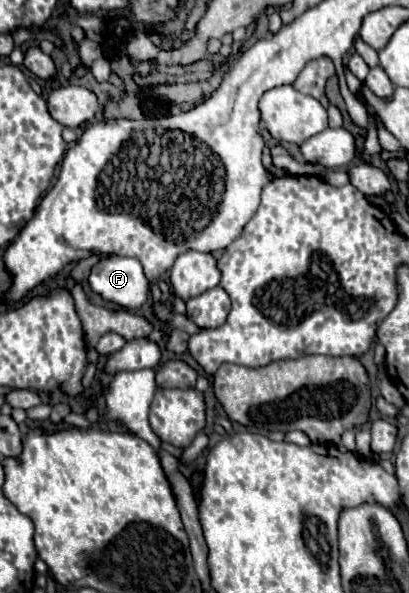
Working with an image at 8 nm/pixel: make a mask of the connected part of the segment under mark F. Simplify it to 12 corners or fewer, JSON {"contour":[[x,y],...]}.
{"contour":[[108,256],[88,282],[104,300],[140,308],[148,280],[138,258]]}

